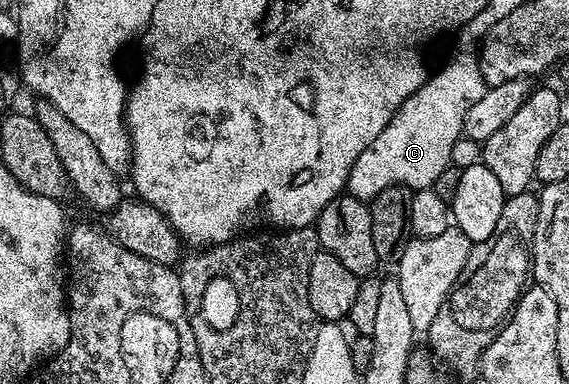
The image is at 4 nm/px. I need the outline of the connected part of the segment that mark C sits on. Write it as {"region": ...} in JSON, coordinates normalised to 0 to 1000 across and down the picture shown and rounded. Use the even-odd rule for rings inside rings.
{"region":[[[837,130],[810,133],[798,154],[789,154],[775,177],[763,182],[754,203],[747,208],[743,224],[729,232],[722,253],[701,273],[698,292],[680,315],[673,346],[659,357],[654,383],[638,388],[624,419],[624,430],[613,453],[610,479],[612,505],[622,508],[627,518],[650,523],[661,513],[670,495],[699,482],[721,492],[754,492],[763,484],[761,474],[780,451],[789,435],[789,422],[796,414],[796,391],[803,383],[803,370],[812,370],[817,339],[817,307],[821,284],[849,253],[856,232],[849,190],[844,188],[844,151]]]}

